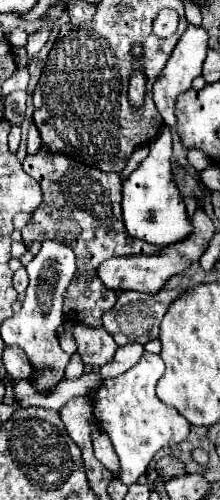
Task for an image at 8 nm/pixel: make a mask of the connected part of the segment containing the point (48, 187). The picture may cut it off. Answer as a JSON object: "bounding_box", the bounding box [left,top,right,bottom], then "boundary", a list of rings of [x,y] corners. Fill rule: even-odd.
{"bounding_box":[22,148,158,328],"boundary":[[[40,148],[36,154],[26,154],[24,162],[24,172],[30,174],[34,180],[38,180],[44,200],[42,204],[36,208],[36,212],[32,214],[30,222],[22,228],[22,240],[28,246],[28,242],[44,242],[44,240],[60,240],[64,244],[68,244],[78,260],[78,270],[76,270],[76,284],[70,284],[66,290],[66,298],[64,298],[64,314],[66,320],[70,322],[78,322],[78,324],[86,324],[90,328],[102,328],[102,316],[116,304],[116,292],[108,290],[102,280],[96,276],[96,268],[112,258],[112,256],[132,256],[132,254],[140,254],[140,252],[156,252],[158,246],[152,246],[144,240],[132,238],[128,236],[124,224],[122,224],[122,180],[116,172],[102,172],[98,168],[86,166],[78,160],[74,160],[68,154],[62,152],[52,152],[48,148]]]}

